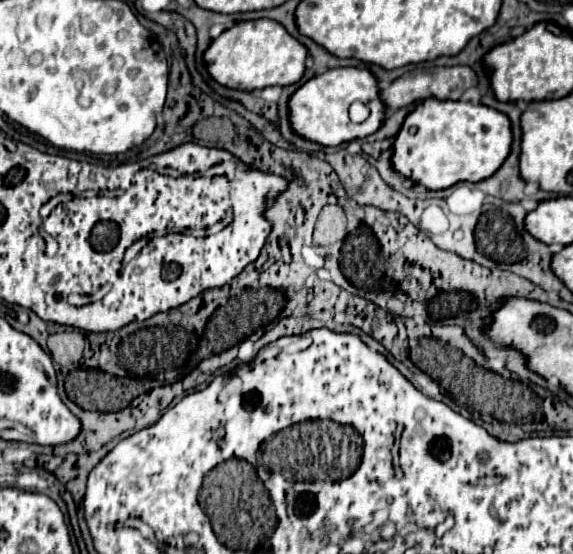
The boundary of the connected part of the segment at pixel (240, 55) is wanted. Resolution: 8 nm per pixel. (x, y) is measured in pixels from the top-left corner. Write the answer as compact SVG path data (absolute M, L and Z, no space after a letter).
M272 19L242 21L212 39L204 51L204 63L208 75L230 89L254 91L270 85L292 85L304 75L306 47L298 43L280 23Z

